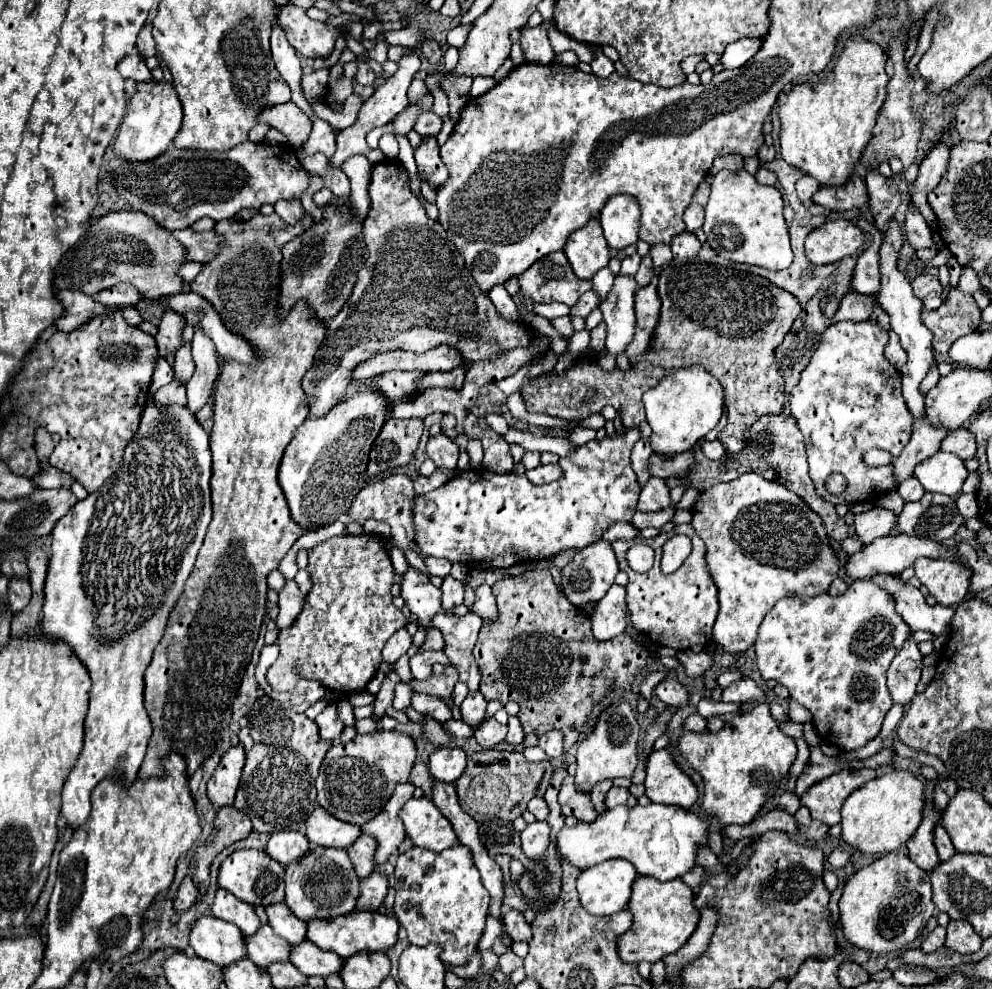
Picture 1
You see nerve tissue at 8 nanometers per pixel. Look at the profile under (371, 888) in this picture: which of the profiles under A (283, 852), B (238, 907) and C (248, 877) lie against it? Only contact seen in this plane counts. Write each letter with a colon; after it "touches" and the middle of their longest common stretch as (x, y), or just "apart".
A: apart
B: apart
C: apart

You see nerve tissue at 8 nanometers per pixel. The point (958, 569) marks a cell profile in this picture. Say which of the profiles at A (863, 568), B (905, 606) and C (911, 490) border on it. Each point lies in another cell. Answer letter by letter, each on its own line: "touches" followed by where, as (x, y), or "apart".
A: touches (933, 558)
B: touches (944, 605)
C: apart

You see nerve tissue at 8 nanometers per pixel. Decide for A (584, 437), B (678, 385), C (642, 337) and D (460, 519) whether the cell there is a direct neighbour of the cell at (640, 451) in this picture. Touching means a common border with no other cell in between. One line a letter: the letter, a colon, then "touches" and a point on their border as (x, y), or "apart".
A: apart
B: touches (650, 445)
C: apart
D: touches (631, 464)

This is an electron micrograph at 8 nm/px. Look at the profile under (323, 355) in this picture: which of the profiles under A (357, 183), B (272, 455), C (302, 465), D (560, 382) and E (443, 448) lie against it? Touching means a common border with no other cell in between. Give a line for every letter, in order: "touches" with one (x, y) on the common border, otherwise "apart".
A: touches (369, 192)
B: touches (309, 368)
C: touches (327, 411)
D: apart
E: apart

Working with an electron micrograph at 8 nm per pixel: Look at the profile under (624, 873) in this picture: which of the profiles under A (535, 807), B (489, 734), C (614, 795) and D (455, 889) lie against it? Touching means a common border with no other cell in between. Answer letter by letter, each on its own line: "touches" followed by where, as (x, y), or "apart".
A: apart
B: apart
C: apart
D: apart

